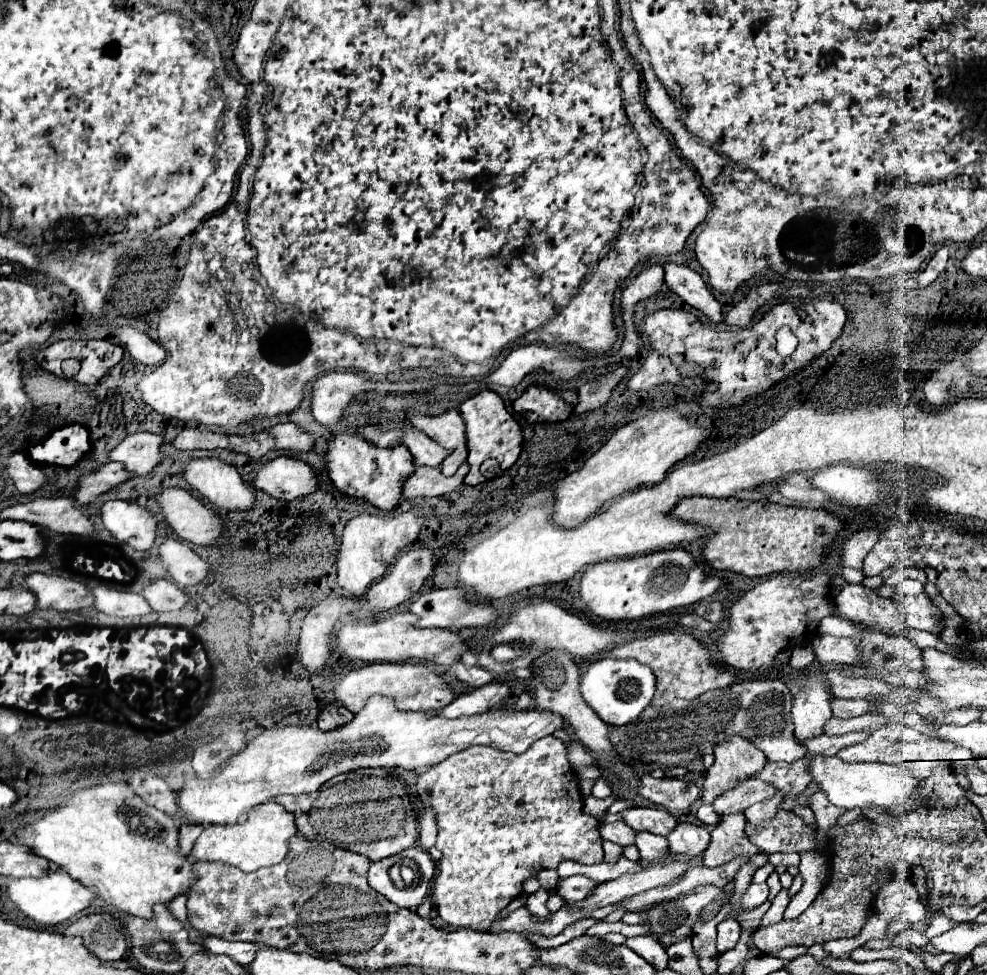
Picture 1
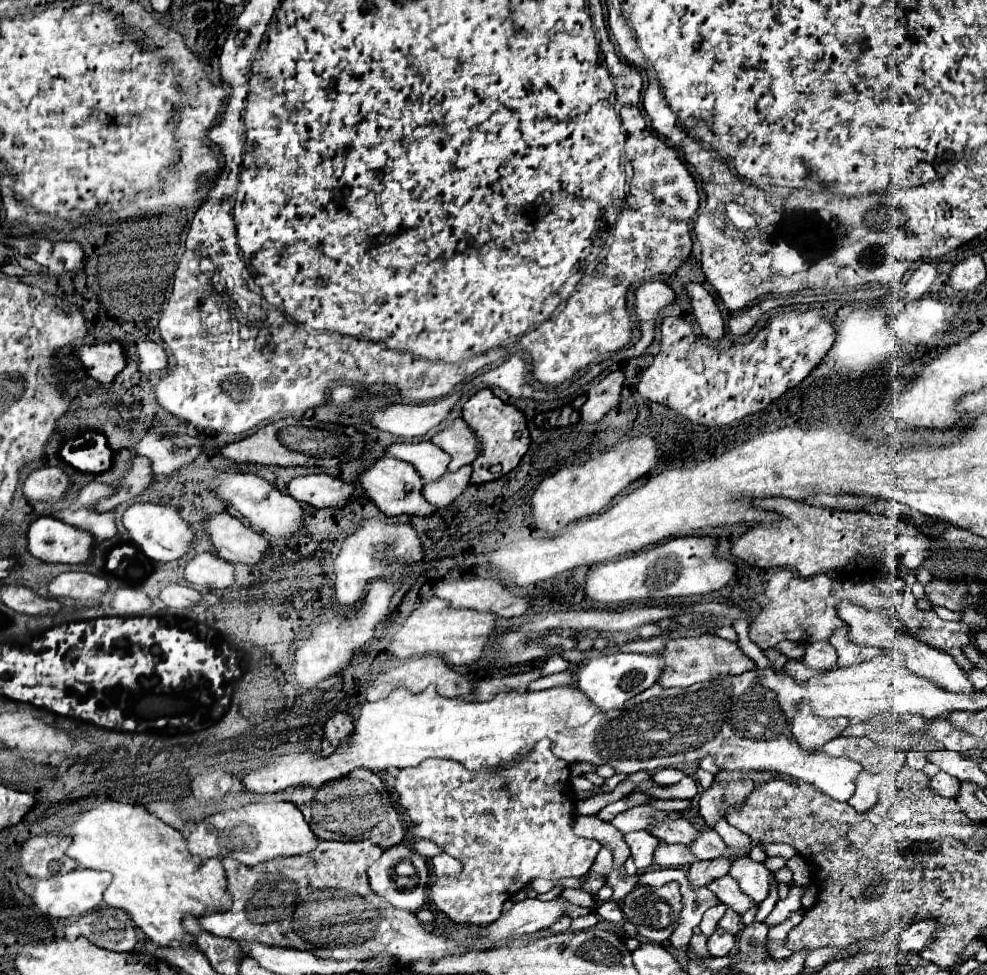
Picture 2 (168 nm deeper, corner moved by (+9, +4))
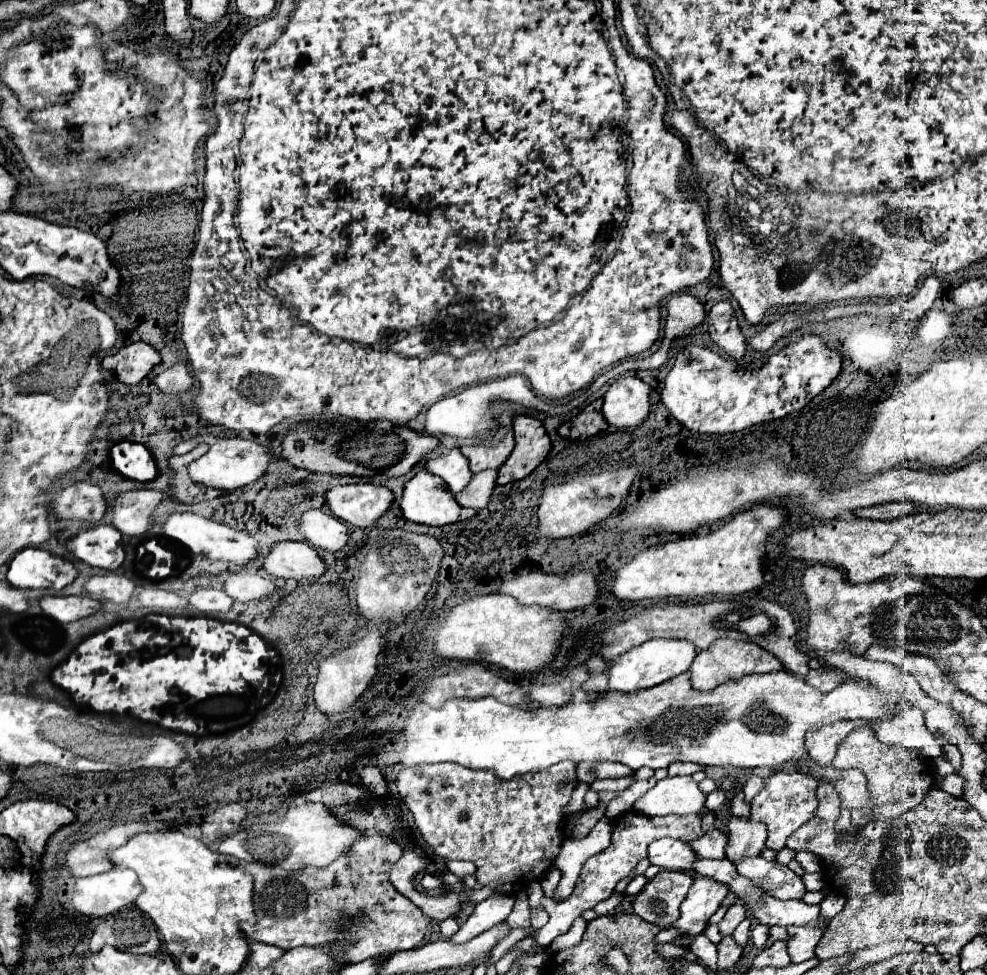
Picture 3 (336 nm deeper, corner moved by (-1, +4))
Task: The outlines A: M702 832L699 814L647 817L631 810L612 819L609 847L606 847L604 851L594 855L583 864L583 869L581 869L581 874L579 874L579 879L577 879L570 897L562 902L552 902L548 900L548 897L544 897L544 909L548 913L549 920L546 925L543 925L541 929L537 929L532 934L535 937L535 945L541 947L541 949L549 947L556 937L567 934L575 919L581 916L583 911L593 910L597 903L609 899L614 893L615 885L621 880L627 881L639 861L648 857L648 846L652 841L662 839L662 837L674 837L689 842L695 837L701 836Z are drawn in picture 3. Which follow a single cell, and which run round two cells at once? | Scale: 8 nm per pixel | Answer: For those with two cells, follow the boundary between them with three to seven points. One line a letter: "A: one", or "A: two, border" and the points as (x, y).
A: one

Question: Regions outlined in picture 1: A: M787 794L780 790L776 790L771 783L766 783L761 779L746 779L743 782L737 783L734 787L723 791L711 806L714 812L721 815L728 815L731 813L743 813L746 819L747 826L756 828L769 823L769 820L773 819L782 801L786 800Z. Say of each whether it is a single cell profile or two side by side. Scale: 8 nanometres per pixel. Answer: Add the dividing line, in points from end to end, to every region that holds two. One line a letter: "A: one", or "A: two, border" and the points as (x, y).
A: two, border (777, 790), (770, 797), (754, 802), (742, 812)

